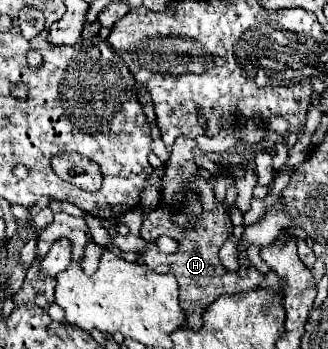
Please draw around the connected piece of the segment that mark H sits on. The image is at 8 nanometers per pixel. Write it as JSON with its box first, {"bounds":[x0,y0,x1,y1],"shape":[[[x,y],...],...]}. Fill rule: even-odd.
{"bounds":[141,177,263,329],"shape":[[[195,177],[195,179],[191,181],[191,187],[187,187],[187,189],[193,189],[193,191],[197,191],[197,193],[201,195],[203,215],[197,219],[197,225],[195,225],[193,229],[179,229],[179,227],[175,227],[175,225],[169,221],[169,207],[157,207],[157,209],[149,211],[149,213],[145,215],[145,219],[143,219],[143,225],[141,225],[141,237],[143,237],[145,241],[149,241],[149,247],[143,251],[143,261],[145,261],[145,265],[147,265],[151,271],[155,271],[155,273],[173,273],[173,275],[177,277],[181,309],[185,311],[185,317],[187,317],[185,327],[197,327],[197,329],[199,329],[199,327],[201,327],[201,315],[203,315],[203,311],[207,309],[207,305],[211,305],[211,301],[215,301],[217,297],[221,297],[221,295],[225,295],[225,293],[241,293],[241,291],[257,289],[257,287],[261,285],[261,281],[263,281],[263,275],[261,275],[255,267],[251,267],[247,261],[245,261],[245,265],[243,265],[237,273],[235,273],[235,271],[229,271],[229,269],[225,269],[225,267],[221,265],[217,253],[219,253],[221,245],[227,241],[227,237],[229,237],[229,233],[231,233],[231,227],[233,227],[233,225],[231,225],[231,219],[229,219],[225,207],[215,199],[213,187],[211,187],[211,183],[209,183],[207,179]],[[161,235],[169,235],[169,237],[177,239],[177,241],[179,241],[179,251],[173,253],[173,255],[163,255],[163,253],[159,253],[153,243],[155,243],[155,239],[161,237]]]}

